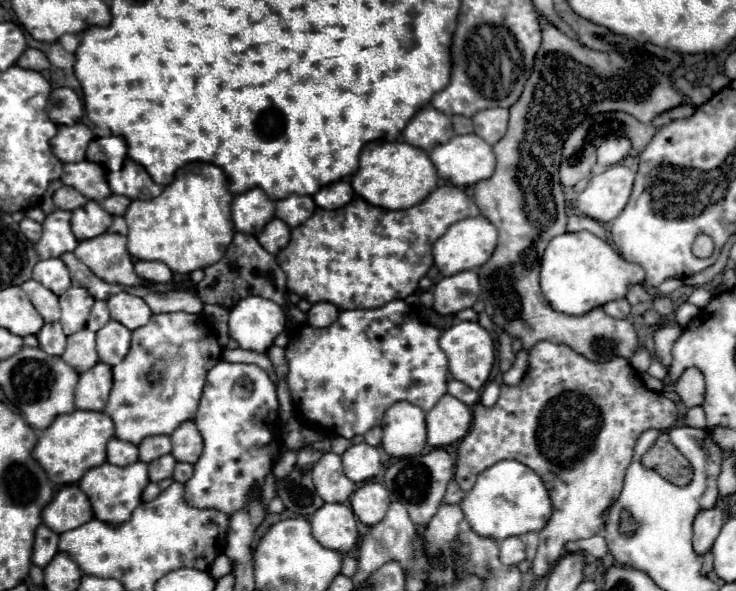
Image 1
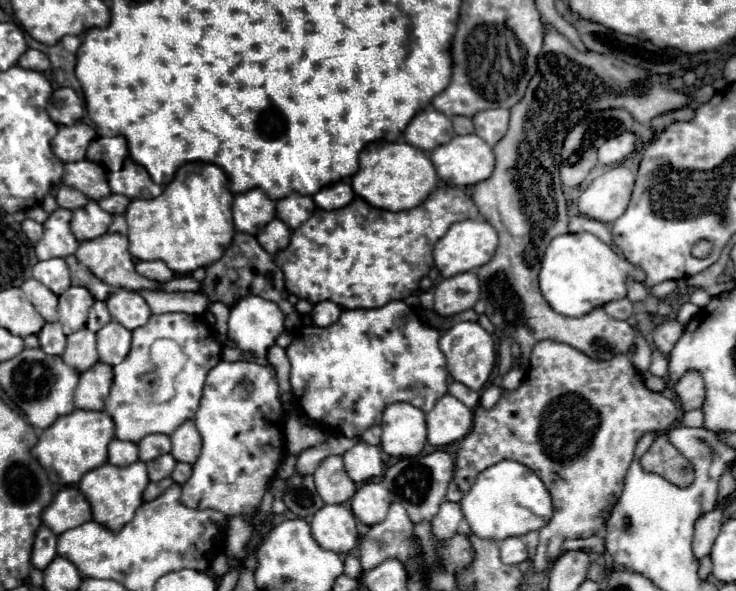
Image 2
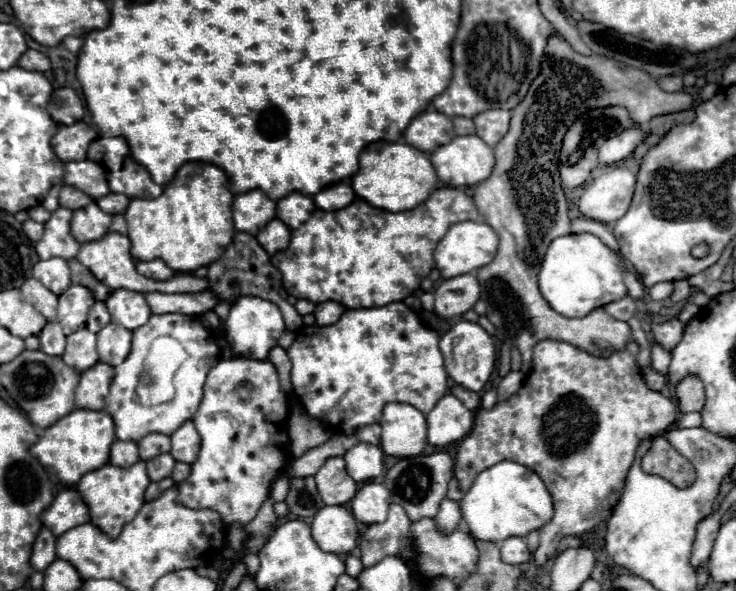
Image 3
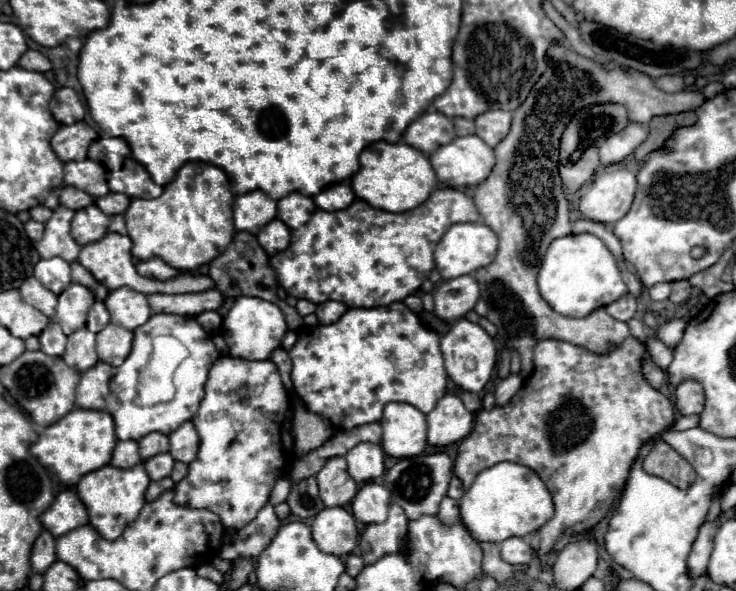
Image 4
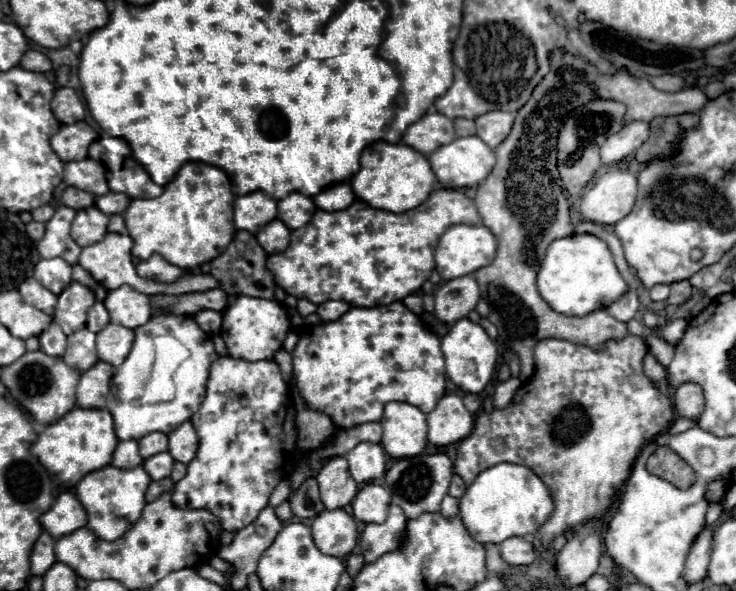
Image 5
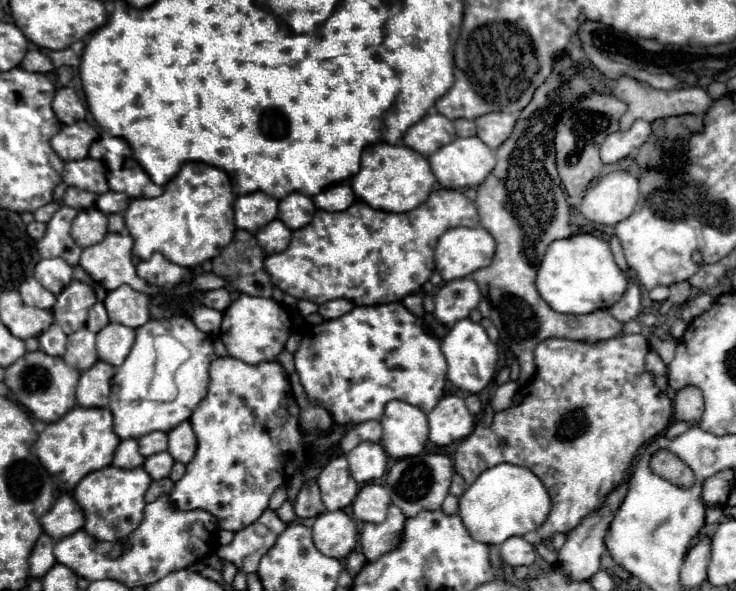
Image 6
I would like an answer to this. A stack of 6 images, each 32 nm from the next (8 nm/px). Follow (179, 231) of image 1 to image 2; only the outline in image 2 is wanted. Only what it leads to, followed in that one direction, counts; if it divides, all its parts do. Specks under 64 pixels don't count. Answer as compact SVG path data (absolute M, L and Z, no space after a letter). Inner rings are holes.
M206 162L186 164L158 198L134 199L130 202L124 216L128 222L128 242L132 256L138 260L162 260L176 274L190 274L196 268L214 264L216 260L220 260L236 232L232 224L232 200L234 196L228 190L228 176L222 168Z

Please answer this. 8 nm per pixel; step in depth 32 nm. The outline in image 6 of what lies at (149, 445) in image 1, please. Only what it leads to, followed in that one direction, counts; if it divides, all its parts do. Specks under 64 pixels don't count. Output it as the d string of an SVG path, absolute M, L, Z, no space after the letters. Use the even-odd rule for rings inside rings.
M150 432L142 438L138 438L138 446L140 446L140 454L142 456L152 456L156 452L164 452L168 446L168 438L164 432Z

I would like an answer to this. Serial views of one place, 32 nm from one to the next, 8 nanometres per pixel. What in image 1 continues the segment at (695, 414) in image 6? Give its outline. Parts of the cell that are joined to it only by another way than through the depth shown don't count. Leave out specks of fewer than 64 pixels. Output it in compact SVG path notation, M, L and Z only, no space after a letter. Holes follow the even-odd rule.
M688 368L674 384L674 390L686 408L700 406L704 402L704 376L698 368Z

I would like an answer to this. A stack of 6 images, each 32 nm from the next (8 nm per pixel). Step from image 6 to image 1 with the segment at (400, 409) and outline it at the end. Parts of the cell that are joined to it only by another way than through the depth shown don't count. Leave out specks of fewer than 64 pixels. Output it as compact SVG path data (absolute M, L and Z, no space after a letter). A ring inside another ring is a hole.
M396 402L382 420L382 448L394 458L418 456L426 444L424 412L410 402Z

